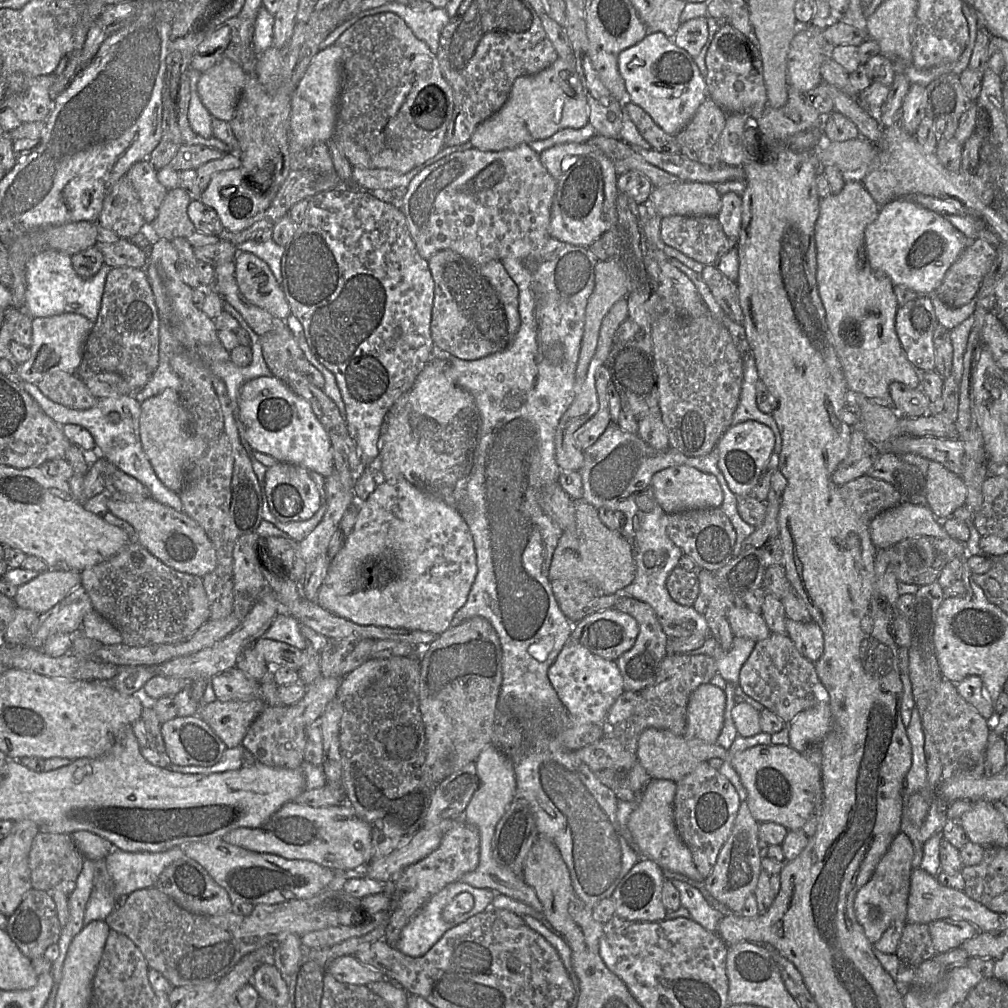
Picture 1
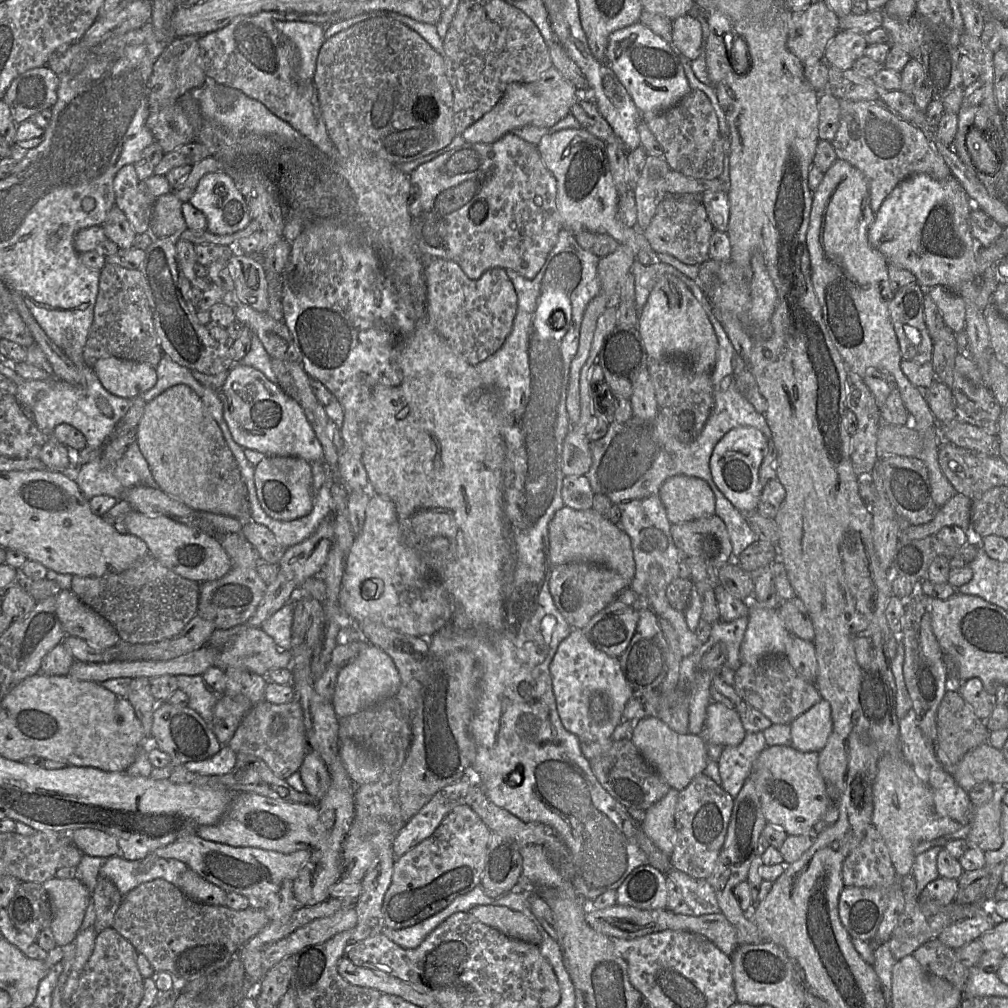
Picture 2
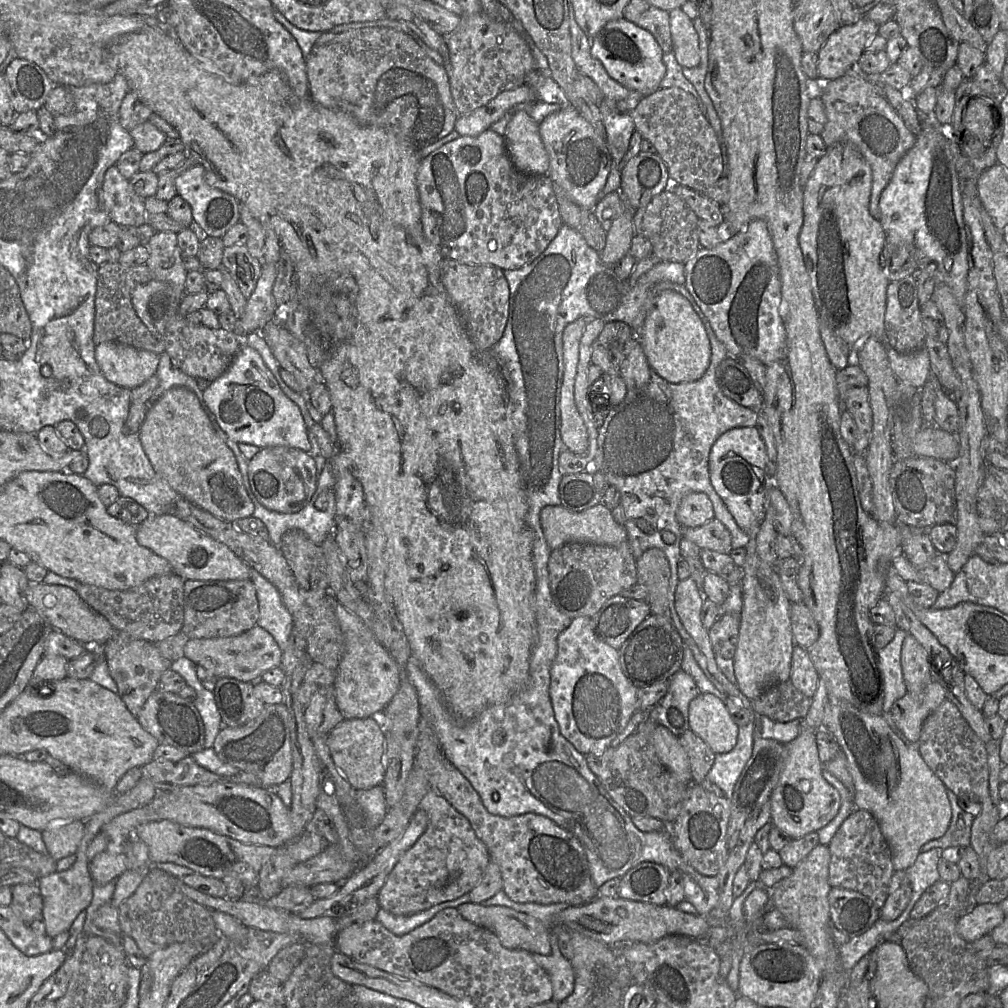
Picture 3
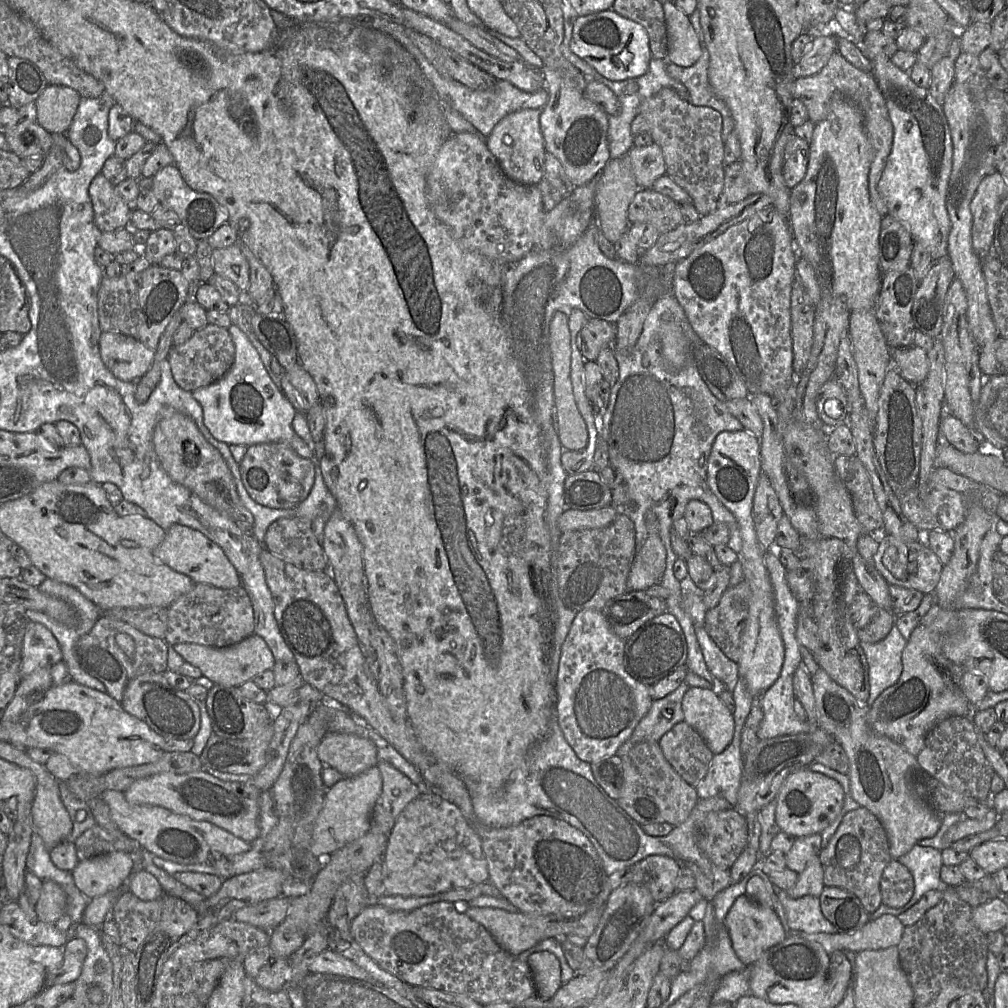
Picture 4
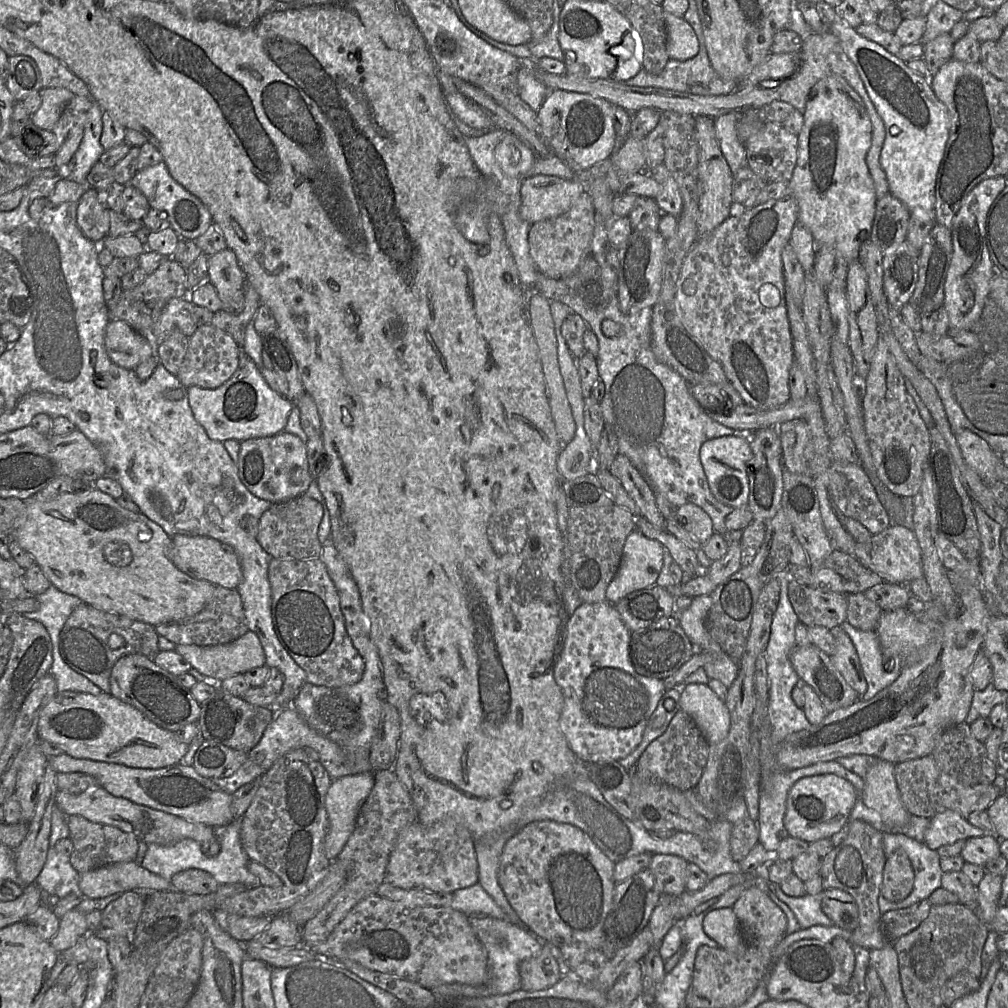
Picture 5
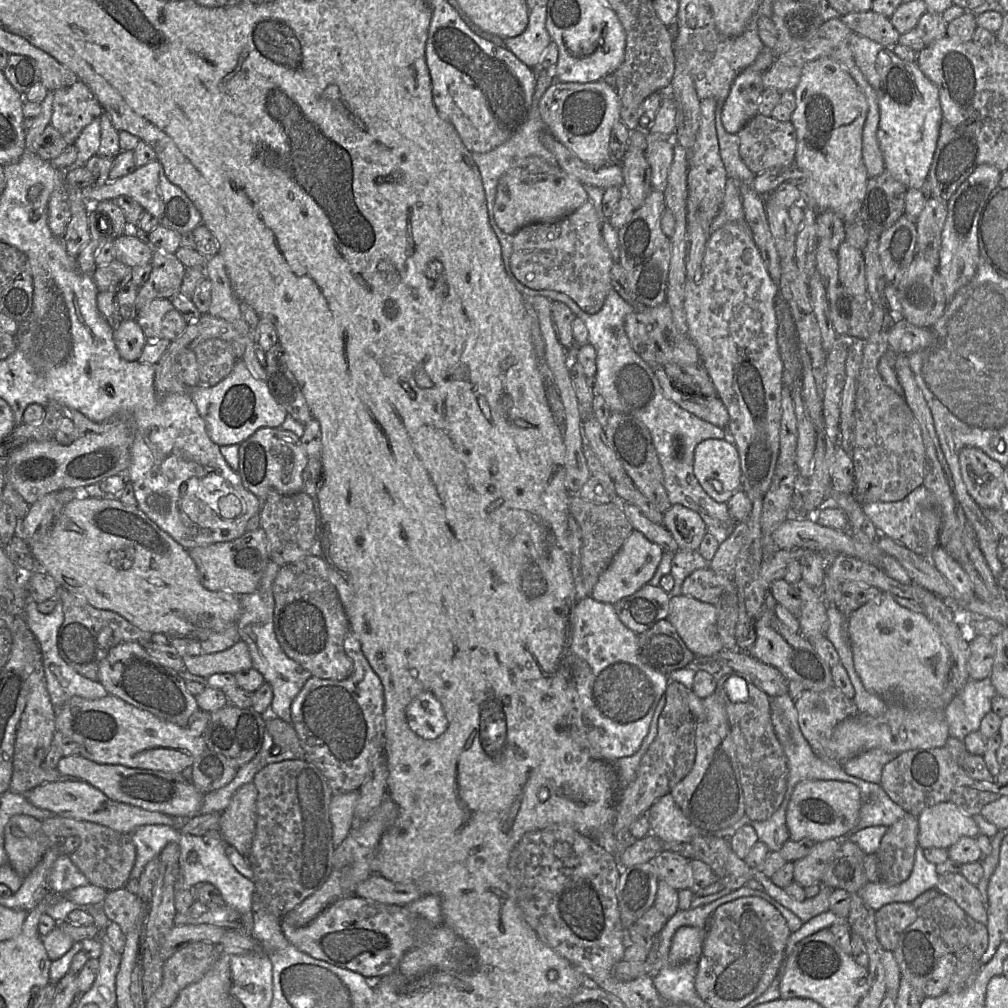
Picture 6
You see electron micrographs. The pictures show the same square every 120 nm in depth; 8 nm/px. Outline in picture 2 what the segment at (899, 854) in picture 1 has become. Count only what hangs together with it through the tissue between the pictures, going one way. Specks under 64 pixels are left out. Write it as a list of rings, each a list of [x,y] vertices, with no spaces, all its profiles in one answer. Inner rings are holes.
[[[844,887],[839,896],[839,918],[852,938],[874,941],[889,903],[890,888]]]

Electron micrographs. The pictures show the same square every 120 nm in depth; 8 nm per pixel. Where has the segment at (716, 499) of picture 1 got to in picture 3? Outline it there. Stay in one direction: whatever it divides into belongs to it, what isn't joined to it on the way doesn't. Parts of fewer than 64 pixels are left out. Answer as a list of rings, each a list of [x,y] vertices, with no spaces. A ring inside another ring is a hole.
[[[691,492],[681,500],[676,518],[684,528],[701,526],[715,518],[713,504],[707,494]]]

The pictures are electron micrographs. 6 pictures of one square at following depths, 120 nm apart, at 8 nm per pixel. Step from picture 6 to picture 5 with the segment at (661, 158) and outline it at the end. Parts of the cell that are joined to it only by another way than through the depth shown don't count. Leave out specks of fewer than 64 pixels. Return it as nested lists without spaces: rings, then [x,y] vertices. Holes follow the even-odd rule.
[[[661,163],[645,171],[660,185],[660,192],[655,198],[660,210],[679,219],[683,210],[683,197],[676,180],[665,164]]]

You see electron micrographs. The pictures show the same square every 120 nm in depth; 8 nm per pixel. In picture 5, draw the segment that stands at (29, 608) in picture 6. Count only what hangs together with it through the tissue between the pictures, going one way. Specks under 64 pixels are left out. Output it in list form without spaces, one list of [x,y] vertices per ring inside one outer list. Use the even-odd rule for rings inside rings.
[[[51,585],[44,593],[36,596],[39,601],[39,609],[34,612],[26,612],[23,615],[42,623],[52,641],[53,663],[51,669],[56,673],[60,669],[63,657],[59,650],[60,632],[74,609],[83,602],[76,596],[66,594]]]

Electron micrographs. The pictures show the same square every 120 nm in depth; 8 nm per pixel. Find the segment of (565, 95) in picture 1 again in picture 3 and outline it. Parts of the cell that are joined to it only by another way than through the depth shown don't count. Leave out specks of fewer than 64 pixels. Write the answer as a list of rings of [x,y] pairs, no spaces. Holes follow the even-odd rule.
[[[526,84],[503,90],[485,105],[458,116],[454,129],[460,136],[478,136],[489,130],[493,123],[500,120],[515,105],[533,101],[539,100],[534,89]]]

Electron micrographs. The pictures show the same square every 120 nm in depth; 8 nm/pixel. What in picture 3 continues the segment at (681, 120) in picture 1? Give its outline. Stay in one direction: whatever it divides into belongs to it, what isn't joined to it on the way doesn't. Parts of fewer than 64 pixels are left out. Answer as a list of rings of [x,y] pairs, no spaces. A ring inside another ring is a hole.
[[[624,17],[607,22],[590,38],[591,54],[598,59],[607,73],[628,89],[643,96],[657,91],[665,76],[664,52],[650,32],[626,20]]]

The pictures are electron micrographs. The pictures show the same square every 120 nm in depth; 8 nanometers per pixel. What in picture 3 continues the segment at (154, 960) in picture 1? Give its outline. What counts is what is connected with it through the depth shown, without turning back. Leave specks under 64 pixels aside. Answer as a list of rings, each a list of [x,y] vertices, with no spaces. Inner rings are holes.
[[[152,866],[136,891],[118,907],[121,932],[131,937],[146,959],[154,952],[173,944],[183,943],[198,949],[198,955],[208,951],[220,938],[211,910],[185,896],[176,884],[174,876]]]

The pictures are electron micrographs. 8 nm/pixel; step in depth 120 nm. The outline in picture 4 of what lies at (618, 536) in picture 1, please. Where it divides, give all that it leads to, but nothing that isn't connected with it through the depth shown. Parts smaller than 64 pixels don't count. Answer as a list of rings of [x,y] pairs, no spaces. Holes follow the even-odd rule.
[[[612,505],[593,510],[566,509],[558,519],[558,527],[562,533],[603,528],[610,525],[618,513]]]

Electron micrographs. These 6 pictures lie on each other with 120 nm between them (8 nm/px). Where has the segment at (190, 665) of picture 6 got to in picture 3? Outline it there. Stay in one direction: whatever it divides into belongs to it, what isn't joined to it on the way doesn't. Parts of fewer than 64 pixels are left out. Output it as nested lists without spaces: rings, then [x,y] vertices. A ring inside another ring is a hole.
[[[255,625],[250,630],[231,637],[190,639],[184,647],[184,656],[205,668],[215,678],[233,678],[242,682],[255,682],[266,671],[280,666],[283,652],[274,638],[262,627]]]

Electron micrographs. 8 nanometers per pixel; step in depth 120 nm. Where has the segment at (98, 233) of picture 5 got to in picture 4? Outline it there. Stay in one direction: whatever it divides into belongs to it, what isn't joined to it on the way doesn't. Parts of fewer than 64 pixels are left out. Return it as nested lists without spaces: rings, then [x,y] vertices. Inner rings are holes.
[[[102,173],[92,180],[89,196],[94,210],[94,222],[101,232],[129,227],[134,206],[125,202],[115,186]]]

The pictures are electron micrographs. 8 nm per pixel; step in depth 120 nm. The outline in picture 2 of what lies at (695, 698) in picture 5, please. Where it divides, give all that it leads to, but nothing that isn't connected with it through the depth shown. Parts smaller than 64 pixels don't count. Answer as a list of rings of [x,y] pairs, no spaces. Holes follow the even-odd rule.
[[[712,701],[707,707],[703,736],[707,744],[737,746],[745,738],[741,718],[734,708],[729,708],[721,702]]]

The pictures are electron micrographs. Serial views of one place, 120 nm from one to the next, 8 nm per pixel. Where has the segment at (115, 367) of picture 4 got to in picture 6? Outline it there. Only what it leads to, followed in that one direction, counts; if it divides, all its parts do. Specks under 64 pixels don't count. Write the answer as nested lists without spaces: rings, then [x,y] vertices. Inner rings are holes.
[[[135,319],[122,320],[114,329],[113,337],[120,356],[127,361],[138,360],[147,342]]]

